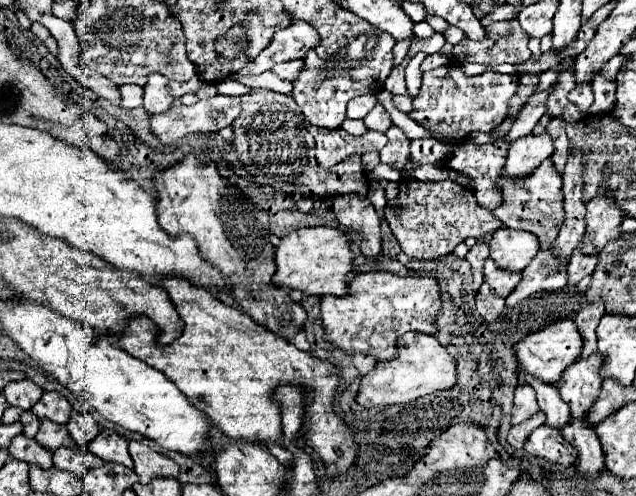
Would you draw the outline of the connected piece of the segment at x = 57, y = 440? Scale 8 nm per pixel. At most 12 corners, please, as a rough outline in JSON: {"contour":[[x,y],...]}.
{"contour":[[41,421],[35,441],[55,451],[77,447],[65,425]]}

